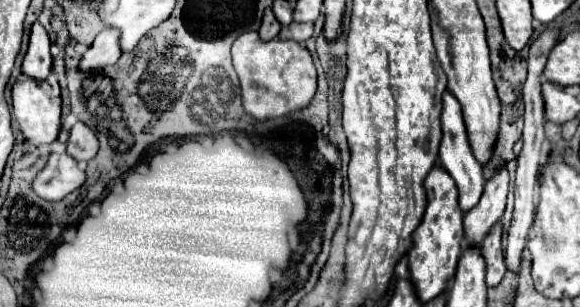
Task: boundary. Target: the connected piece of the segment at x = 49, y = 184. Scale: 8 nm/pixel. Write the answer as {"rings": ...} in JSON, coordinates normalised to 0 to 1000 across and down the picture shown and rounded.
{"rings":[[[88,498],[81,544],[64,570],[57,616],[81,655],[105,655],[147,596],[143,544],[116,498]]]}

